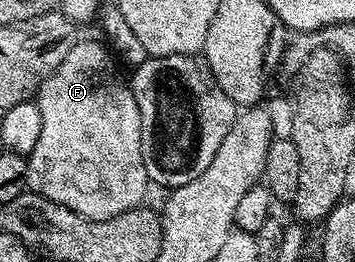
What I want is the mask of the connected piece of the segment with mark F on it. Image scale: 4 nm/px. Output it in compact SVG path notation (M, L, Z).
M82 39L63 58L61 65L48 76L41 84L41 91L35 97L35 103L39 106L39 114L42 118L42 126L39 130L39 142L35 142L35 150L29 153L27 159L29 169L25 175L28 191L37 192L40 196L46 196L48 200L59 202L71 210L78 212L81 216L86 216L89 220L109 220L112 216L123 214L129 208L136 208L142 203L145 196L145 184L147 177L143 166L143 154L141 153L141 119L139 118L139 106L133 96L132 87L125 84L117 77L117 68L114 57L110 49L104 43L96 44L93 40Z

